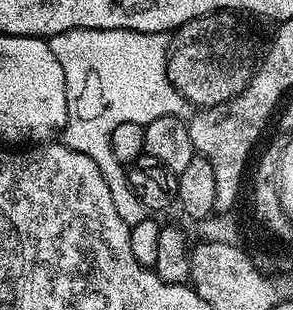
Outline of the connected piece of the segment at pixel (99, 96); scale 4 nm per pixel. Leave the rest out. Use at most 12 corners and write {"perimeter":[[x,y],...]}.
{"perimeter":[[129,29],[47,38],[66,75],[63,144],[98,163],[118,216],[146,219],[114,159],[118,123],[192,117],[169,38]]}

